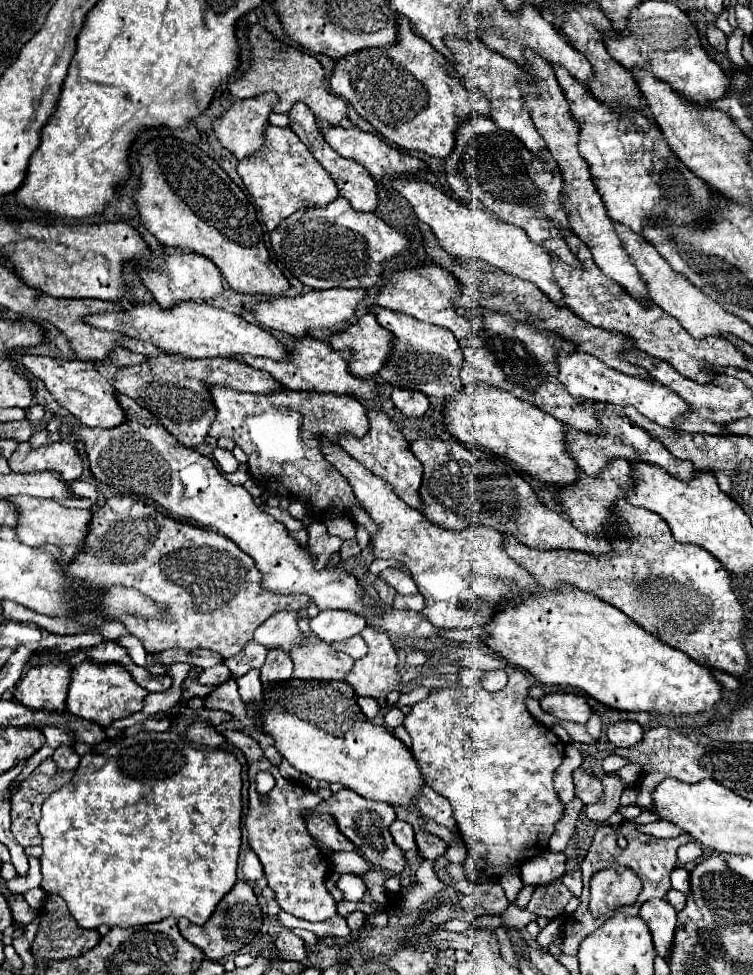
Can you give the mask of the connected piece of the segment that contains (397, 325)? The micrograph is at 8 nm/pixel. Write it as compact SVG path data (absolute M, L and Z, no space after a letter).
M379 306L373 308L373 312L377 314L379 324L391 330L395 336L393 354L385 364L385 368L379 372L381 380L393 386L419 390L419 392L425 392L427 396L445 398L445 400L463 390L463 382L459 376L461 364L463 364L463 350L451 330L427 324L427 322L419 322L413 316L397 314Z

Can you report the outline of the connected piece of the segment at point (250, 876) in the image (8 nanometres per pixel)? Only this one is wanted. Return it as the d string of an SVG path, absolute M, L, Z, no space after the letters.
M249 850L247 852L247 856L245 856L245 860L243 860L243 874L245 874L245 878L253 884L255 880L259 880L259 878L263 878L263 866L261 866L261 862L259 862L259 858L253 854L253 850Z

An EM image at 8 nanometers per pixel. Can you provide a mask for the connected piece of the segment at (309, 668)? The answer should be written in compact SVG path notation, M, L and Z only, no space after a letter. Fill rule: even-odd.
M299 618L299 628L307 636L307 644L295 648L291 652L291 660L295 664L293 678L315 678L315 680L345 680L353 668L351 656L343 652L335 652L327 642L315 638L309 630L309 618Z

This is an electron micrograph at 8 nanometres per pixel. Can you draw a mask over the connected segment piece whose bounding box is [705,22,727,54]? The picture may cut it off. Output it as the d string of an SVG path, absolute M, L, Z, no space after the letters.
M711 22L711 24L707 24L707 32L705 32L705 36L707 36L707 40L709 40L709 44L717 50L717 52L727 52L727 42L725 42L725 34L715 26L715 22Z

